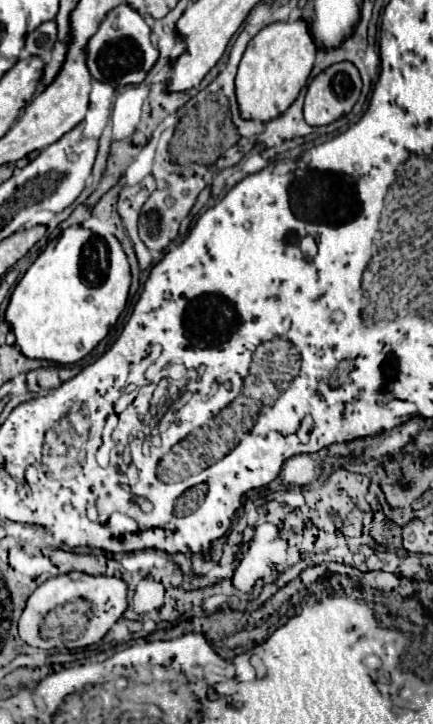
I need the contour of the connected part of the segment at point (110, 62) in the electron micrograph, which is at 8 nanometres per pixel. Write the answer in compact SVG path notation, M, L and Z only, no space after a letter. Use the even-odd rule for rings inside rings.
M127 3L109 11L99 31L87 43L87 67L93 79L109 83L113 87L143 83L159 57L159 51L149 41L149 31L151 29L145 19L137 11L129 9Z

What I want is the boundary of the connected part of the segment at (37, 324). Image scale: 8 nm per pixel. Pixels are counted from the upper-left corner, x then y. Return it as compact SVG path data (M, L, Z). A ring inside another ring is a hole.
M67 227L59 239L51 241L45 251L35 259L27 273L17 283L5 319L15 333L15 345L29 359L45 359L61 365L75 363L89 355L95 345L109 333L127 305L131 285L129 263L121 243L115 235L95 235L85 227Z

